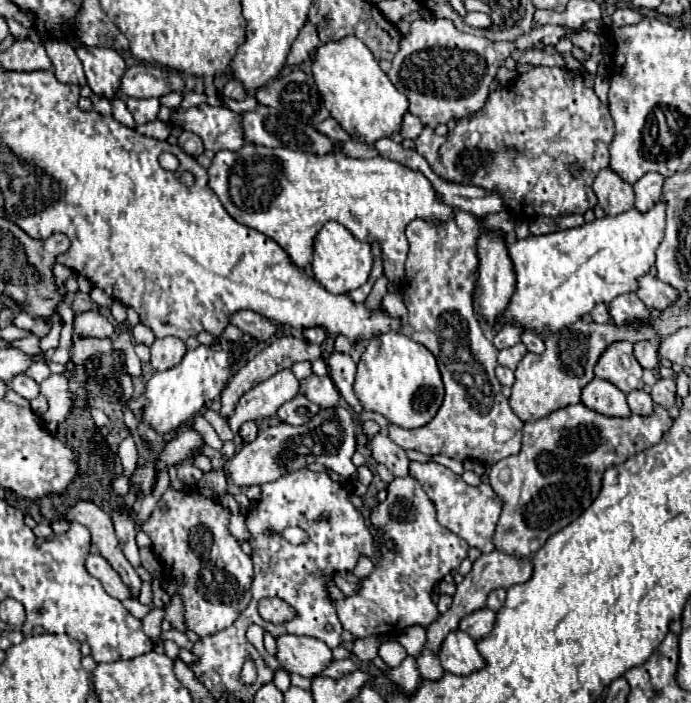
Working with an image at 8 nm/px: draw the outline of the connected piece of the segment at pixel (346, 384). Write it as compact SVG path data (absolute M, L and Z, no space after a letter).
M332 352L332 356L328 358L328 368L330 368L330 378L334 380L340 396L348 402L354 414L360 414L364 408L352 390L354 376L356 376L356 362L348 354Z

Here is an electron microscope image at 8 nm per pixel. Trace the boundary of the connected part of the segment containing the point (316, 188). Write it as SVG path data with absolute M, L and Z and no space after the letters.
M244 144L236 152L216 152L208 176L208 186L216 192L226 212L236 222L278 242L298 268L312 262L316 234L326 222L336 220L360 242L378 242L382 246L384 274L390 282L400 284L408 256L406 226L416 218L436 224L454 220L454 208L442 202L422 172L380 156L358 160L340 152L318 156L290 148Z

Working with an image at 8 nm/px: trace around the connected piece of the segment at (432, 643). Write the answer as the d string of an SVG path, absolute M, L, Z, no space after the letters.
M494 550L490 554L482 554L476 562L474 562L474 568L472 572L458 584L456 588L456 594L454 594L454 602L450 606L448 612L444 612L442 616L436 618L436 622L432 622L426 630L426 644L420 652L420 656L416 656L416 664L418 664L418 672L420 672L420 678L422 680L440 680L444 676L444 668L440 664L440 658L438 658L438 652L440 652L440 646L444 642L444 638L458 630L458 624L462 618L470 616L472 612L480 610L486 606L486 598L492 590L496 588L510 588L514 584L524 584L532 578L534 574L534 564L530 558L518 558L514 554L504 554L500 550Z

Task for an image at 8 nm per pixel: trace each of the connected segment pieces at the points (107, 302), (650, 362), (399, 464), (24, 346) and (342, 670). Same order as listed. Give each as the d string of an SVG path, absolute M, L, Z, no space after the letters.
M96 286L92 288L92 292L90 292L90 298L94 300L94 304L104 312L104 310L108 310L110 306L112 306L112 298L108 298L102 290L96 290Z
M636 342L634 356L642 368L646 370L658 368L658 346L654 342Z
M378 432L372 438L370 450L372 450L372 458L378 464L384 464L394 476L408 476L410 460L406 456L406 450L402 450L398 444L394 444L386 432Z
M26 336L26 338L22 338L22 340L16 340L16 342L10 342L10 344L14 344L16 348L20 348L20 350L24 350L26 354L38 354L38 356L42 356L44 358L44 350L40 348L40 338L38 336Z
M334 660L326 670L324 670L324 676L326 678L342 678L350 672L356 670L356 664L352 660Z

